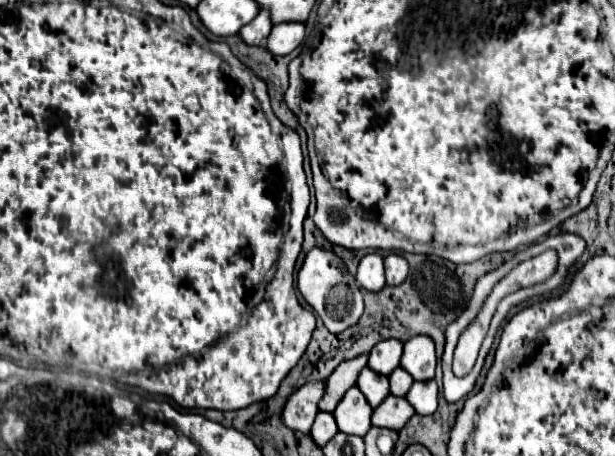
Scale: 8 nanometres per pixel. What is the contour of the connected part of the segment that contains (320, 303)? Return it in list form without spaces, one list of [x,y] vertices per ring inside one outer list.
[[[311,248],[297,274],[297,286],[309,306],[315,310],[315,314],[325,322],[329,332],[343,332],[359,322],[363,314],[363,294],[357,280],[347,272],[347,266],[335,252]]]

